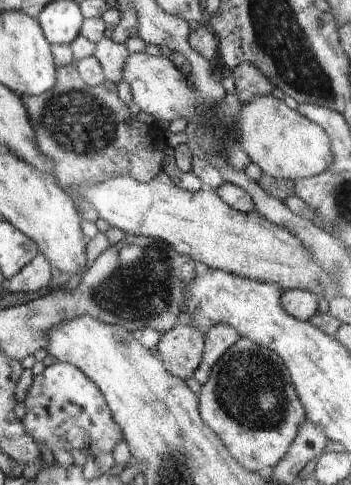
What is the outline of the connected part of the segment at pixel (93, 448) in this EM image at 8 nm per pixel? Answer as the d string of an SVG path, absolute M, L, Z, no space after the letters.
M55 362L50 366L46 366L41 374L35 375L31 388L25 396L25 410L27 414L22 418L23 426L27 430L27 434L31 434L33 440L37 444L45 444L49 448L49 452L57 452L57 450L79 450L87 456L93 458L111 454L113 448L117 446L117 442L121 440L122 432L113 417L111 416L109 407L103 398L99 388L95 383L85 376L85 373L79 368L75 368L72 364Z

